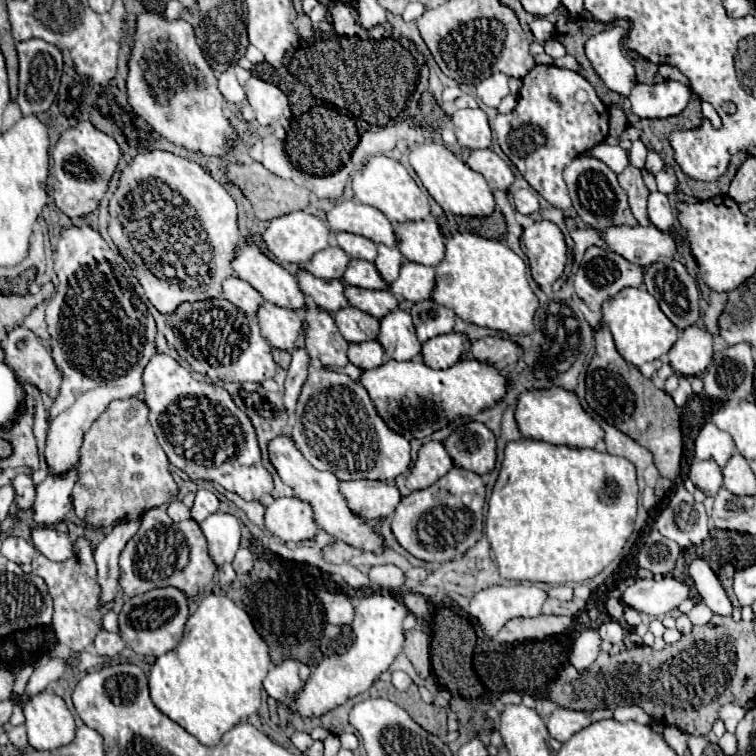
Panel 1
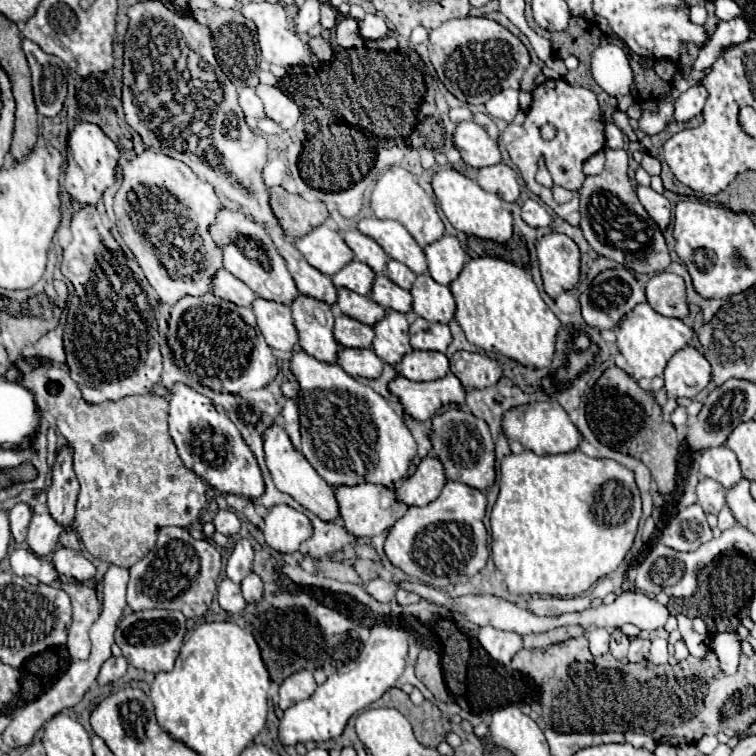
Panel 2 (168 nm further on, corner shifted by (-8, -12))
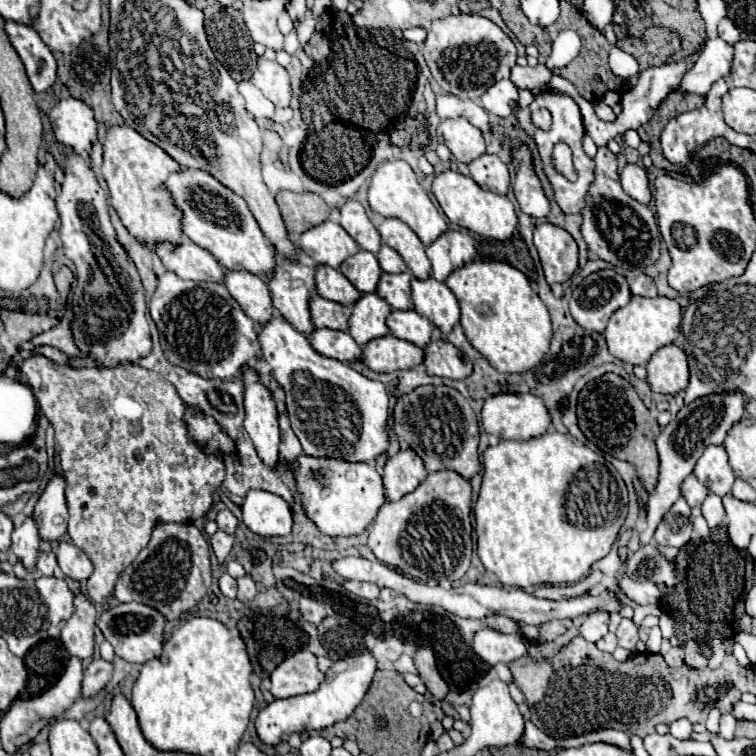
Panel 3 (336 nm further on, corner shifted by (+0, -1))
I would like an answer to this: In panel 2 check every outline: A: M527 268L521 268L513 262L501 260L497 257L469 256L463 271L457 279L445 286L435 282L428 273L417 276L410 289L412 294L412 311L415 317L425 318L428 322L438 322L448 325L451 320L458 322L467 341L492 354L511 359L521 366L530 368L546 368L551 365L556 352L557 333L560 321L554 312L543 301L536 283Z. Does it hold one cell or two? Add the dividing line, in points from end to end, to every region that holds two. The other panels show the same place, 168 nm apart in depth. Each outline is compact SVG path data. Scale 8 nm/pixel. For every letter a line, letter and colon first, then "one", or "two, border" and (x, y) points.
A: two, border (449, 286), (455, 303), (454, 318)

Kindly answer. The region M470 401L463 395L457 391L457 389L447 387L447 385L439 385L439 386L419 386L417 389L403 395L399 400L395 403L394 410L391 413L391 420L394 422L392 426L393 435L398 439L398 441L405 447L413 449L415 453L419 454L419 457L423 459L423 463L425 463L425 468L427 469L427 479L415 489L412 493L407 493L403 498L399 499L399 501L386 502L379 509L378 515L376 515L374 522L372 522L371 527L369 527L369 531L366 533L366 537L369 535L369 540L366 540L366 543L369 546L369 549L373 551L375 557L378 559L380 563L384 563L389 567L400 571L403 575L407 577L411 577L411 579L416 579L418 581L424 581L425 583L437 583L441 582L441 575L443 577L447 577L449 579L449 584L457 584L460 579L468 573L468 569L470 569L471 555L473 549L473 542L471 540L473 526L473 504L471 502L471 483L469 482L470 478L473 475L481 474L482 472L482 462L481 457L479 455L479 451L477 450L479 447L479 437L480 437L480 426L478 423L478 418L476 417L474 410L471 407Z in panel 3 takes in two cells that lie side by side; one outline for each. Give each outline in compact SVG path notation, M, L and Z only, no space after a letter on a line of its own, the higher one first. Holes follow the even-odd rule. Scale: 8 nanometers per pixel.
M419 386L403 395L391 413L393 435L405 447L413 449L423 459L427 472L456 471L470 479L481 474L479 447L480 426L470 401L457 389L439 386Z
M443 470L428 472L427 479L412 493L407 493L399 501L386 502L379 509L366 537L369 549L373 551L380 563L400 571L403 575L424 581L425 583L441 582L441 575L449 579L449 584L457 584L470 569L473 542L473 504L471 502L471 483L469 479L456 471Z

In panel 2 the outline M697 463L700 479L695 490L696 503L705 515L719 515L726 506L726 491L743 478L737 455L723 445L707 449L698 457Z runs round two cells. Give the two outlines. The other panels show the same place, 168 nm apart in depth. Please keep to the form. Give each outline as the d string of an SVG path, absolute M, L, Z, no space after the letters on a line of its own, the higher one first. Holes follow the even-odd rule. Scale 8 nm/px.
M727 445L707 449L697 463L699 476L712 478L726 491L743 478L737 455Z
M700 476L695 495L697 497L696 503L703 509L705 515L719 515L719 512L726 506L726 490L712 478Z

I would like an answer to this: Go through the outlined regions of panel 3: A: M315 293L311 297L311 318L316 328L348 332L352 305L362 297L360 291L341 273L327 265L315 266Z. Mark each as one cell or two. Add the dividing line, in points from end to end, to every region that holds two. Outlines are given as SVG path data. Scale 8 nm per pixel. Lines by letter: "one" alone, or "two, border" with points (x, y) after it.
A: two, border (315, 293), (324, 298), (351, 306)

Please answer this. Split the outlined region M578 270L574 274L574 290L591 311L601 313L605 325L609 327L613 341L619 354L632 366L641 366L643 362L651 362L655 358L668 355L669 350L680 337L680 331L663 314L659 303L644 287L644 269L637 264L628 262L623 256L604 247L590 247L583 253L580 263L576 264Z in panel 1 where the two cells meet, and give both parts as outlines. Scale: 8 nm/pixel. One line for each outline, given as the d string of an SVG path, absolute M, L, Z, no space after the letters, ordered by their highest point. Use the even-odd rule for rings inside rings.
M590 247L583 253L574 274L574 290L591 311L601 313L604 300L611 299L625 287L644 287L644 269L604 247Z
M625 287L611 299L604 300L601 315L613 335L617 351L634 367L661 358L664 354L668 355L680 337L679 329L663 314L659 303L645 287Z

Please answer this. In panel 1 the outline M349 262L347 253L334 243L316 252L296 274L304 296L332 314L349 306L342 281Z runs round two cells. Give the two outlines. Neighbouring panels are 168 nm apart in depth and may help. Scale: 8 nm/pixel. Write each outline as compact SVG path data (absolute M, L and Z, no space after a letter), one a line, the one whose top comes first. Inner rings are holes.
M332 243L324 250L316 252L303 268L315 278L329 281L342 279L349 262L347 253L339 245Z
M303 267L296 274L296 278L298 278L299 287L304 296L318 305L318 309L333 314L350 305L345 297L345 285L342 279L320 280L320 278L315 278L311 273L308 273L307 269Z

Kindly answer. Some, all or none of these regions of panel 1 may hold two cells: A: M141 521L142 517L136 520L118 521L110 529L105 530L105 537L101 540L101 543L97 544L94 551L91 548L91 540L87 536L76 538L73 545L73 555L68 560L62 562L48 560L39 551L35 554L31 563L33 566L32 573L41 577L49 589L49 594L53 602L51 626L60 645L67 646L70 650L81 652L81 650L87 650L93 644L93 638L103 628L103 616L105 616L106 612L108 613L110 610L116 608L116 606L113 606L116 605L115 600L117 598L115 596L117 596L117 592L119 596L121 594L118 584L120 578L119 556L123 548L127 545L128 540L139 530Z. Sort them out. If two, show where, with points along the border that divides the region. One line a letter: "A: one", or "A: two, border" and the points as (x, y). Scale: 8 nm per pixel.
A: two, border (94, 551), (94, 562), (99, 584), (99, 599), (102, 602), (114, 601)

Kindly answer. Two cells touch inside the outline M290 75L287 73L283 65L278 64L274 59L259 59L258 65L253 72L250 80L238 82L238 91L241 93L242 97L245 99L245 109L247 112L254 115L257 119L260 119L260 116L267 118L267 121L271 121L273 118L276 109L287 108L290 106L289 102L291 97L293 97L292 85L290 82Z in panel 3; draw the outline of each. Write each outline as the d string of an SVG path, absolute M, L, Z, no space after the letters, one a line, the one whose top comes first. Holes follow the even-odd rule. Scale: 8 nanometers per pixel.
M259 59L250 81L260 90L276 109L287 108L293 97L290 75L283 65L274 59Z
M245 79L245 81L238 82L237 87L237 90L245 99L245 109L247 109L247 112L254 115L257 119L263 116L270 122L276 111L273 103L266 99L266 97L262 95L263 93L261 93L250 80Z

